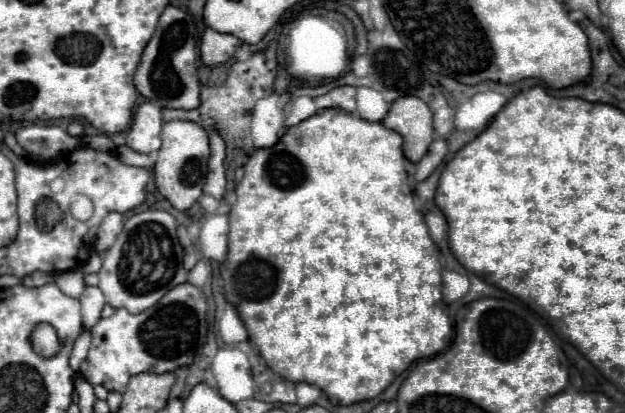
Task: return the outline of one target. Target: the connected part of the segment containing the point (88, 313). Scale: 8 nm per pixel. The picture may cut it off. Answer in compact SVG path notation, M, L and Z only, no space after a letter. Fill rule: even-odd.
M86 286L84 294L80 296L82 302L82 318L84 318L84 328L90 330L102 314L102 306L104 306L104 294L100 292L100 288L92 288Z

